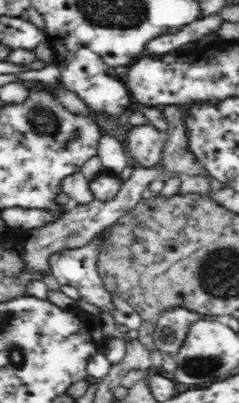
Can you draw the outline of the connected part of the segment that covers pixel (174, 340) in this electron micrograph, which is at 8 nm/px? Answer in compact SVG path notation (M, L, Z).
M181 307L162 314L157 319L157 326L155 326L156 348L167 354L174 355L182 347L191 324L197 318L205 318L205 315Z

